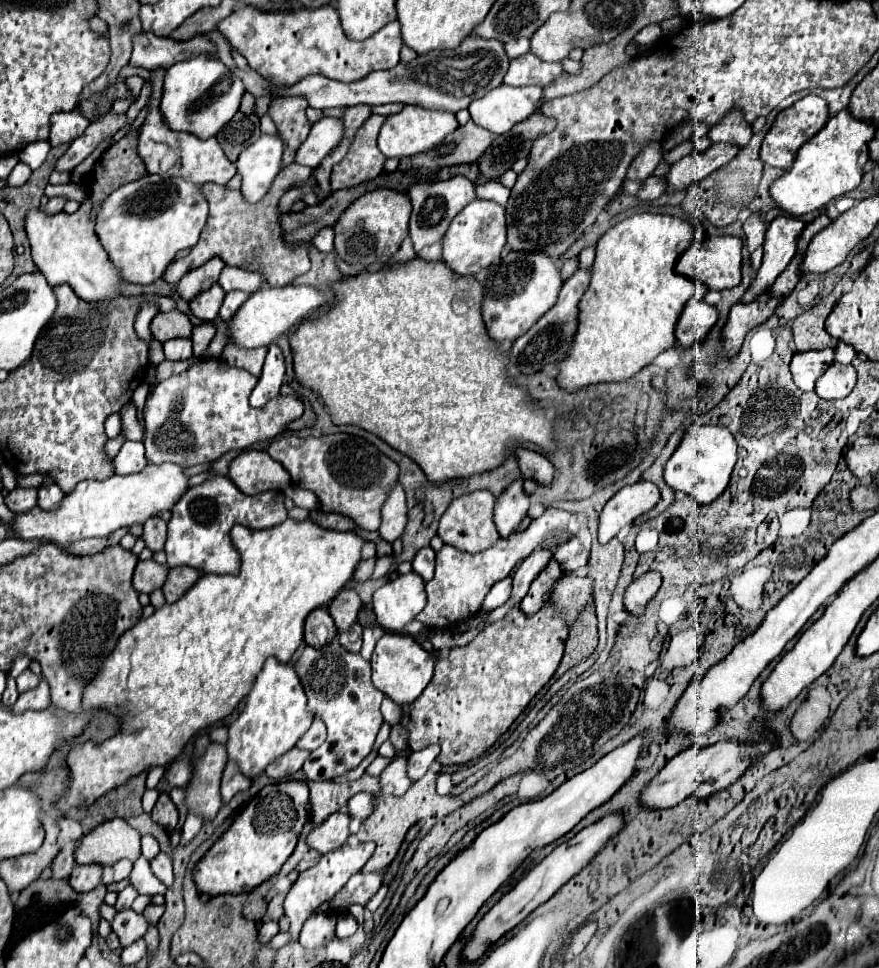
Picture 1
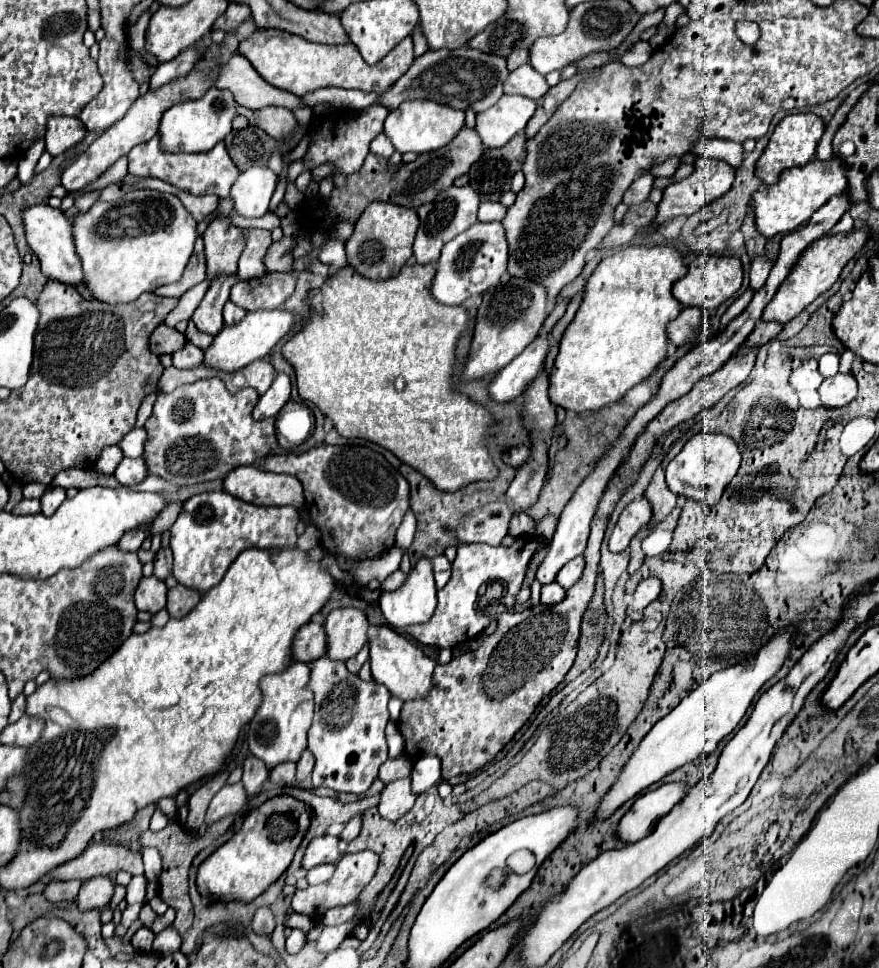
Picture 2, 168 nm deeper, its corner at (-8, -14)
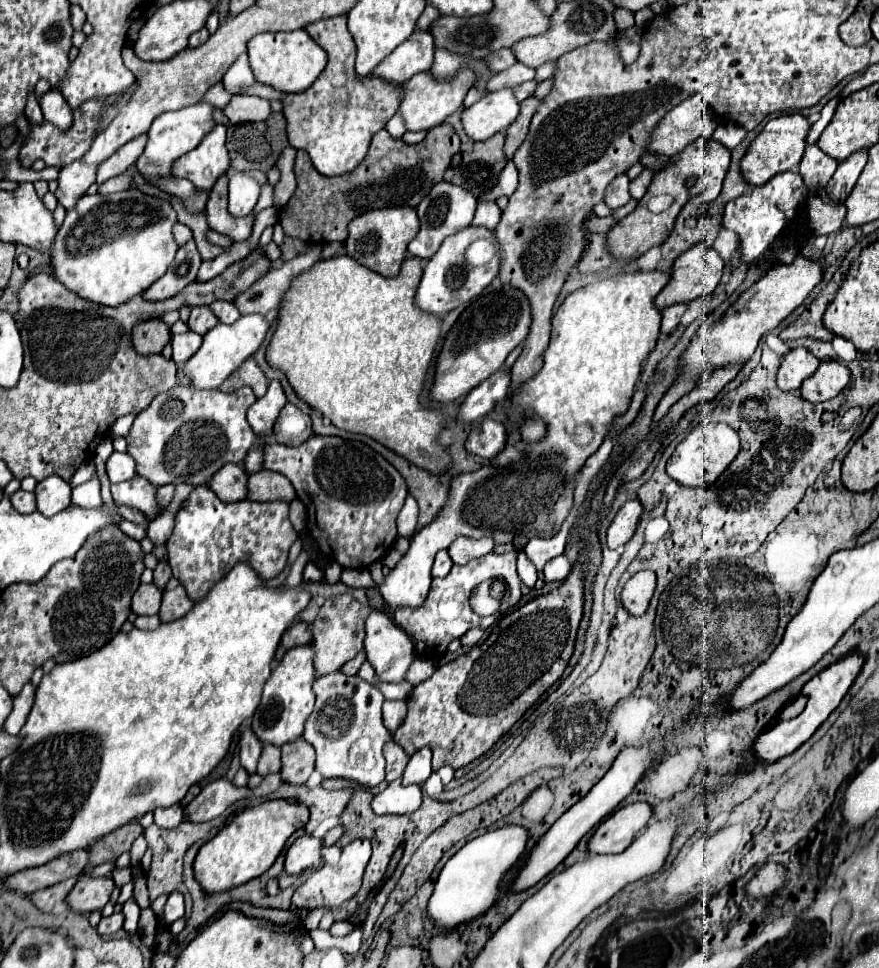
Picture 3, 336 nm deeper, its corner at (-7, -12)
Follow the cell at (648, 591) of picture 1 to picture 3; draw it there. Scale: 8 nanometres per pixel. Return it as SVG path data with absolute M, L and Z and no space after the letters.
M638 571L624 585L624 589L620 593L620 601L632 615L644 615L654 589L656 589L656 573L654 571Z

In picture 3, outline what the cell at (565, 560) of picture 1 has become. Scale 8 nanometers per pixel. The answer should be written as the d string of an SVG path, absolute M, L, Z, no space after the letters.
M558 555L544 565L544 581L566 579L570 575L570 571L572 571L572 567L570 567L568 559L564 555Z

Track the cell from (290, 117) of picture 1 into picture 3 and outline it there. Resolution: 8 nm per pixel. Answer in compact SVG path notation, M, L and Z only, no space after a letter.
M240 95L232 97L228 107L224 107L222 111L232 125L244 121L264 121L270 115L270 103L254 95Z

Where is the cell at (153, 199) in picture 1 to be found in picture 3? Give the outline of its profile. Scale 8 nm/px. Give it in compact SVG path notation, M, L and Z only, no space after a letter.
M128 189L112 195L84 195L78 205L66 213L62 227L56 233L56 241L50 255L50 265L54 277L74 291L78 297L116 307L128 299L142 295L158 277L162 277L172 263L178 245L172 237L172 227L176 223L176 211L172 205L160 197L150 197L138 189Z

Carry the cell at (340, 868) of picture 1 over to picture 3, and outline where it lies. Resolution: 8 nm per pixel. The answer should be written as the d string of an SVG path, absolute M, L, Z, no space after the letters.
M368 839L352 841L350 845L346 845L342 849L338 865L334 865L334 867L322 865L308 875L308 879L294 891L292 905L298 907L298 909L306 909L306 911L312 911L312 909L318 909L318 907L330 907L330 909L340 907L342 903L346 903L348 899L352 899L358 893L358 889L362 885L364 869L366 869L368 859L370 859L370 853L372 853L372 849L370 849Z

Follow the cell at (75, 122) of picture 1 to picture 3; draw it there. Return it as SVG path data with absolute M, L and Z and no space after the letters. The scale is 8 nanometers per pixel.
M56 89L46 91L40 97L40 107L44 113L44 119L54 123L60 129L68 129L72 125L72 109L68 109L68 103L64 101L62 93Z

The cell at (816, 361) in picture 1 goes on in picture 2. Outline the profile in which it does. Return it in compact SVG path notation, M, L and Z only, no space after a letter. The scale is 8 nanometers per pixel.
M809 359L801 365L801 369L793 371L789 383L795 391L811 391L817 389L821 383L825 381L825 377L819 373L819 365L815 359Z

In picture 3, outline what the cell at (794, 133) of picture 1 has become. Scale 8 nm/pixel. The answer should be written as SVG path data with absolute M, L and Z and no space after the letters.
M782 115L778 119L770 119L760 135L750 143L746 149L742 161L740 161L740 173L748 181L748 185L764 185L770 181L776 173L784 173L800 163L802 153L806 149L806 135L810 131L810 123L802 115Z

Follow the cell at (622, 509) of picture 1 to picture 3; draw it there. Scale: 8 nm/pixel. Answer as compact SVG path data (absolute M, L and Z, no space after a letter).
M638 499L626 501L620 507L620 511L616 513L616 517L612 519L612 523L606 531L608 549L620 549L622 545L626 545L632 539L632 535L638 527L640 515L642 515L642 503Z

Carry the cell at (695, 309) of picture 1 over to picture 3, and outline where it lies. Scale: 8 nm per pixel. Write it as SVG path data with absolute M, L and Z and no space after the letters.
M684 303L662 309L662 327L660 327L660 333L664 333L664 335L672 333L678 327L680 317L684 315L684 311L686 311L686 305Z

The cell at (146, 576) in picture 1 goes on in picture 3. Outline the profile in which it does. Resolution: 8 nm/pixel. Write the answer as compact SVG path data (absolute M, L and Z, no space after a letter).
M154 583L140 585L132 597L132 611L136 615L156 615L160 609L160 601L162 591Z

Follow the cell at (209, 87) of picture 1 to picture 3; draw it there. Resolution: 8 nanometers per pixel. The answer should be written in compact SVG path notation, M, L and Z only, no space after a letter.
M196 103L178 111L166 111L160 117L154 119L150 131L148 131L148 143L142 151L142 155L136 161L138 173L148 179L148 181L156 181L160 177L170 177L170 167L172 163L182 157L184 153L192 151L204 137L204 133L208 133L214 127L214 119L212 119L212 105L208 103Z

